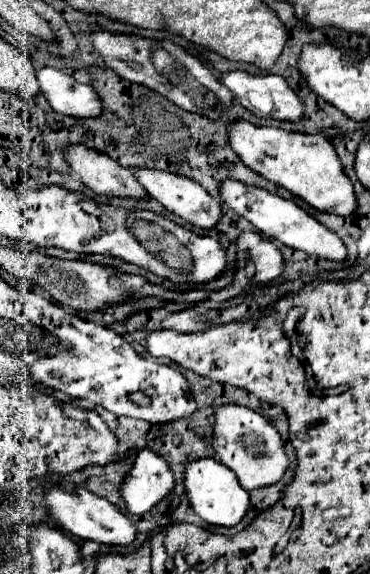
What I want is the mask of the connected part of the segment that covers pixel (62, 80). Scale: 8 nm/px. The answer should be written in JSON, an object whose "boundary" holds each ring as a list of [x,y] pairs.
{"boundary":[[[43,66],[37,70],[37,82],[41,94],[57,114],[91,118],[93,114],[101,112],[101,102],[97,102],[97,94],[93,94],[93,88],[79,82],[73,74]]]}

